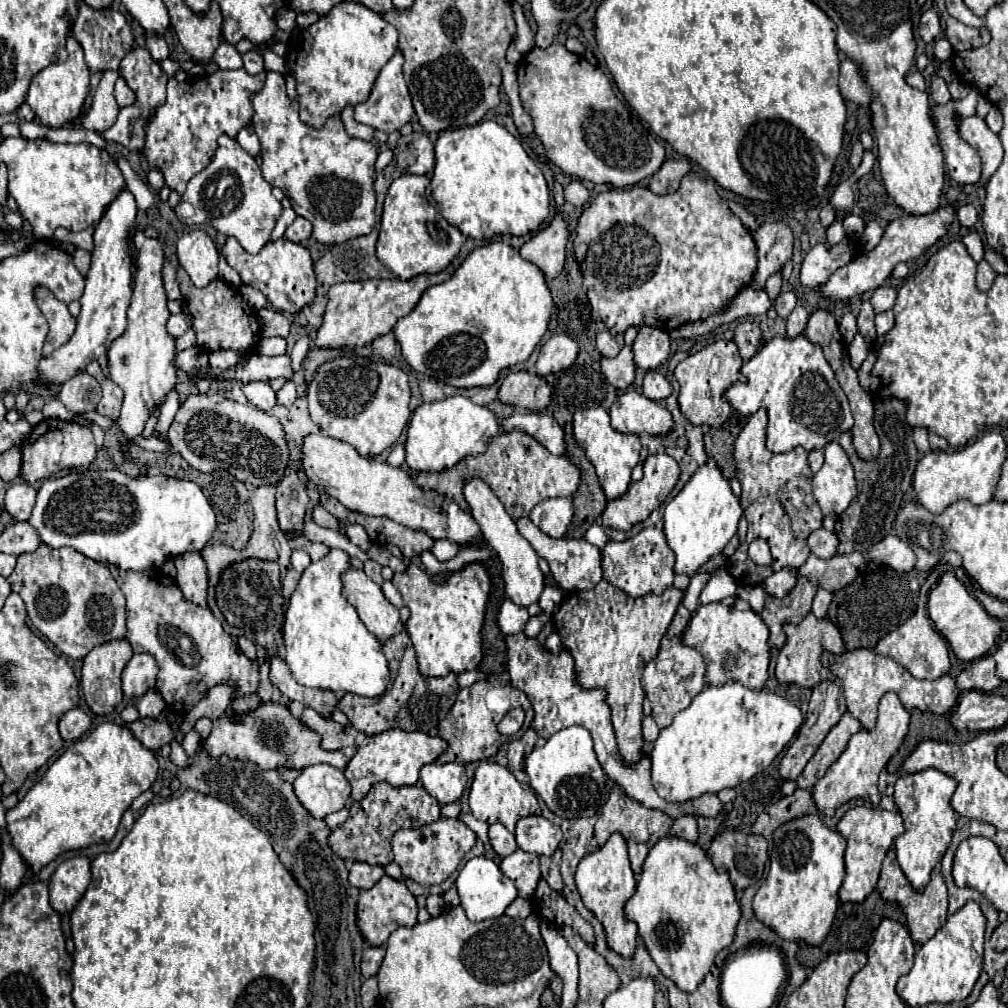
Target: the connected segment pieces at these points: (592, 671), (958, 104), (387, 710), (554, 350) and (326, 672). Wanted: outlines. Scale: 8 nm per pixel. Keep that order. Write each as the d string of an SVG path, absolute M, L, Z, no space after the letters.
M602 580L592 590L572 592L568 598L564 598L564 604L560 606L558 614L552 616L566 650L576 660L578 684L584 688L608 690L606 702L612 710L612 724L618 748L626 762L636 762L644 744L640 730L644 718L644 690L640 686L642 670L656 656L660 640L668 630L684 594L686 590L670 586L660 596L646 594L640 598L632 598L624 590Z
M976 88L964 100L950 100L946 106L934 106L932 114L938 120L938 132L942 140L944 160L948 166L948 176L958 184L976 184L982 176L982 160L974 148L960 140L956 130L956 116L972 116L976 112L980 92Z
M408 644L404 658L400 662L398 676L394 680L394 686L390 692L382 694L376 704L370 706L354 706L350 714L350 724L372 736L380 734L390 728L402 728L402 730L420 730L420 732L430 732L432 728L438 726L438 722L448 714L448 710L454 706L458 696L458 682L456 674L448 674L444 678L428 678L418 672L418 662L416 662L416 652L414 646Z
M552 334L552 338L540 350L536 374L546 376L570 368L576 362L578 352L580 352L578 342L572 340L568 334Z
M330 550L328 556L304 570L286 608L286 662L302 686L374 698L388 686L388 662L382 644L366 630L356 608L342 594L342 576L348 570L348 560L346 552Z

